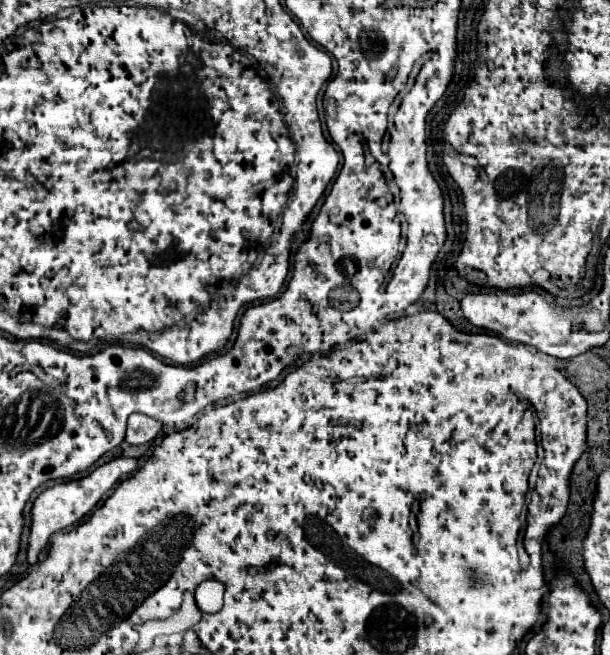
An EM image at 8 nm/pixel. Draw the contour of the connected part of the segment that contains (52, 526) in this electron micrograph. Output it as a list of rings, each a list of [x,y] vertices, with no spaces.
[[[116,458],[112,462],[106,462],[102,466],[98,466],[92,474],[88,474],[86,478],[80,480],[68,480],[56,486],[50,486],[48,490],[44,490],[34,506],[32,506],[32,526],[30,526],[30,546],[28,546],[28,562],[36,564],[40,552],[46,548],[50,536],[58,530],[64,530],[68,526],[78,524],[86,514],[90,514],[96,504],[126,476],[130,476],[138,466],[136,458]]]

